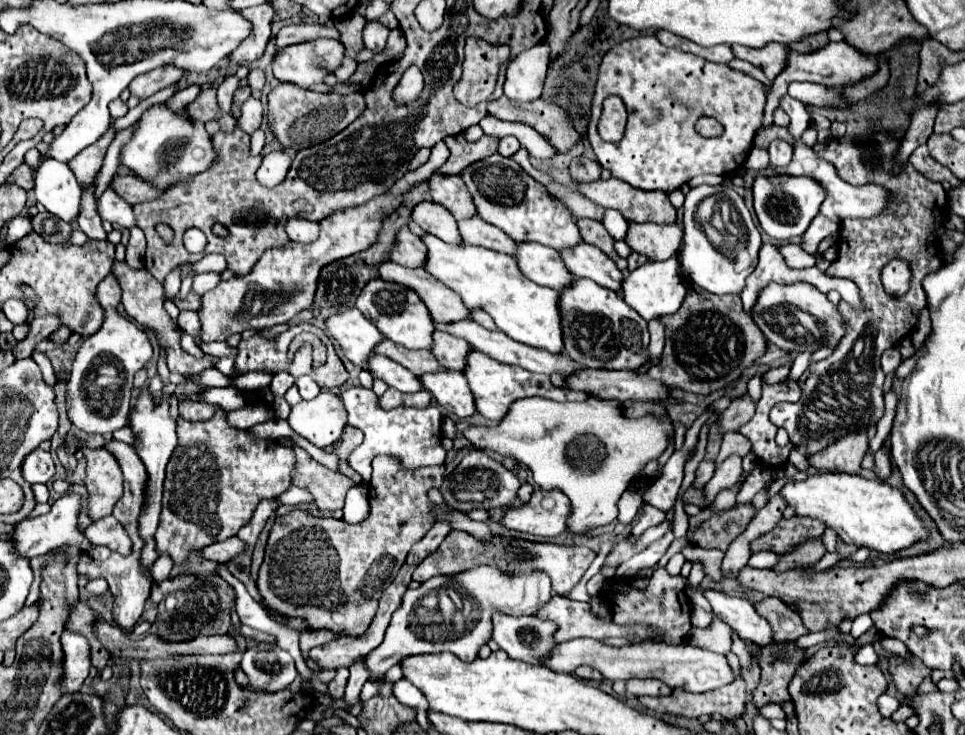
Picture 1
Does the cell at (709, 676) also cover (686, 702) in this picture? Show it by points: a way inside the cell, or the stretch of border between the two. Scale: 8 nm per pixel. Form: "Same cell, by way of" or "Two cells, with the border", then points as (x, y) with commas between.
Two cells, with the border (673, 689), (684, 689), (689, 693), (704, 693), (730, 685), (730, 682), (734, 681), (735, 676), (733, 668), (730, 668), (727, 656)

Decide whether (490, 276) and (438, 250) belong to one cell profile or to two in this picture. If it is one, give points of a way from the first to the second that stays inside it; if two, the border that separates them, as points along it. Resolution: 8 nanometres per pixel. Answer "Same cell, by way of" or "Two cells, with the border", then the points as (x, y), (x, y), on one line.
Same cell, by way of (464, 263)

